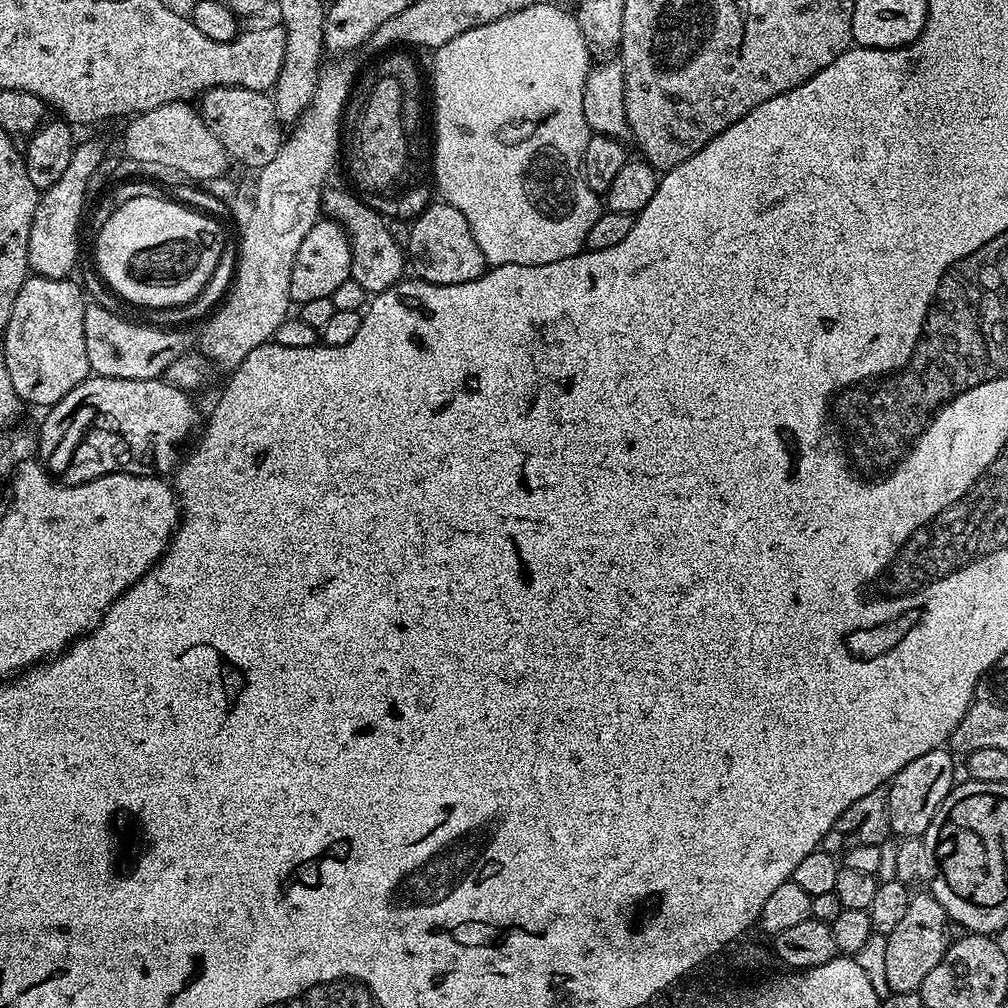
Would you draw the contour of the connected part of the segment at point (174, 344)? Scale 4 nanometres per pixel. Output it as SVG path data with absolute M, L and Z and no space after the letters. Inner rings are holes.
M85 303L82 330L86 333L86 358L95 375L127 380L155 380L163 377L170 362L189 351L188 336L184 330L169 330L143 322L135 324L100 304Z

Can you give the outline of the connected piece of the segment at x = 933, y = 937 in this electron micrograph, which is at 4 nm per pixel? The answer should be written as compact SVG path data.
M921 890L917 896L915 893L909 899L906 906L906 915L898 922L898 926L894 926L894 930L887 933L886 936L886 981L889 982L891 993L920 991L926 974L930 974L930 970L934 970L934 966L938 966L938 962L942 962L942 954L948 949L950 943L948 928L950 929L949 918L942 910L940 903L934 899L931 892Z

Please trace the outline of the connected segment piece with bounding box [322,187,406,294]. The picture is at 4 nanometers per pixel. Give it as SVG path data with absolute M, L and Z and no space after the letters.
M329 187L322 196L322 212L325 217L341 224L352 241L351 280L358 282L362 290L375 294L398 283L406 272L406 252L390 238L388 220L365 202L359 195Z

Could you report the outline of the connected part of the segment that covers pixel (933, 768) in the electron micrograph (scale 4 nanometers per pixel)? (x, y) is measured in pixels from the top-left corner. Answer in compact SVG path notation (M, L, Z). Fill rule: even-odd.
M943 747L930 750L930 754L922 754L922 758L914 758L910 766L902 766L902 770L890 781L886 788L888 801L889 829L897 832L900 838L920 838L930 826L934 814L942 806L942 802L954 787L956 764L952 761L953 753Z

